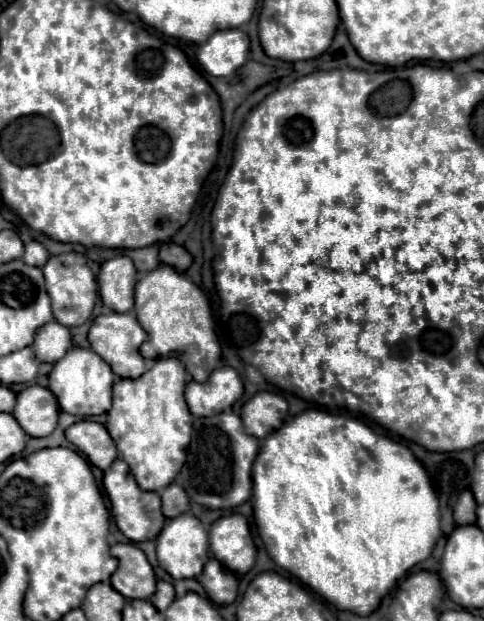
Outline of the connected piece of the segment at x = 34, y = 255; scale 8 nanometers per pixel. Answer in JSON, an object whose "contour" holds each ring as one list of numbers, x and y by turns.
{"contour":[[31,241,25,245,25,255,23,255,23,261,27,265,33,265,33,267,43,267,45,261,49,259,49,253,47,249,39,243,39,241]]}

